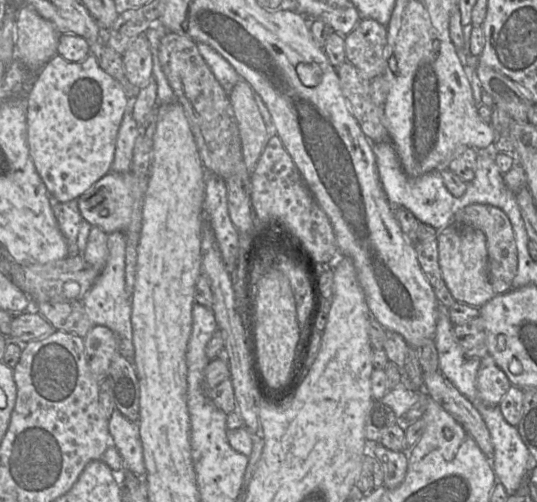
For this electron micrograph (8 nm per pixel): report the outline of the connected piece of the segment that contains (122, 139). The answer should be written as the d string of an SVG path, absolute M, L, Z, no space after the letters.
M131 111L124 113L116 141L112 172L127 173L131 170L133 148L138 135L138 123L134 120Z

